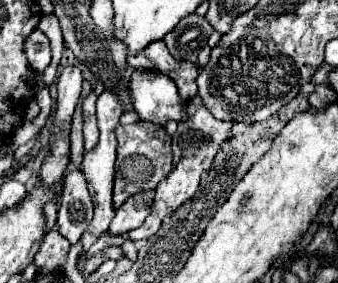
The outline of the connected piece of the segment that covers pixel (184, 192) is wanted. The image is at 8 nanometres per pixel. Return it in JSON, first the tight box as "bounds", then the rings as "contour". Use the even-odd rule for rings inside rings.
{"bounds":[84,96,232,256],"contour":[[[194,96],[192,100],[188,100],[188,110],[190,110],[190,120],[178,124],[178,130],[176,134],[172,136],[172,152],[174,152],[174,168],[172,172],[158,184],[156,188],[156,198],[154,198],[154,204],[152,204],[152,212],[148,214],[148,218],[144,220],[144,224],[136,230],[130,230],[122,236],[114,236],[110,232],[102,234],[98,242],[94,242],[94,246],[90,246],[84,254],[86,256],[94,256],[98,252],[102,252],[106,246],[120,246],[122,242],[126,240],[146,240],[150,238],[152,234],[158,232],[164,216],[168,216],[170,212],[174,212],[178,206],[182,206],[186,200],[190,200],[190,196],[194,196],[194,192],[198,190],[198,180],[200,180],[200,174],[202,170],[208,170],[210,164],[212,164],[212,158],[214,154],[220,150],[220,146],[226,142],[226,136],[232,128],[232,122],[222,122],[222,120],[216,120],[200,102],[198,96]]]}

